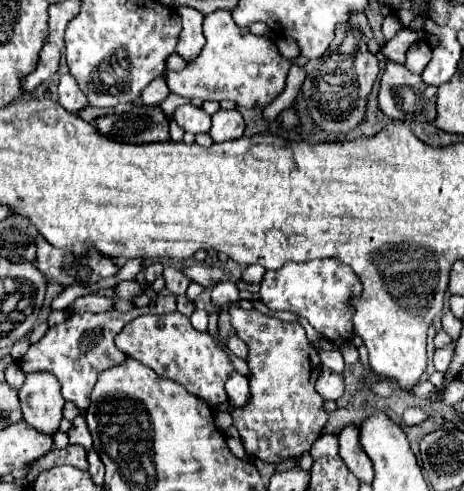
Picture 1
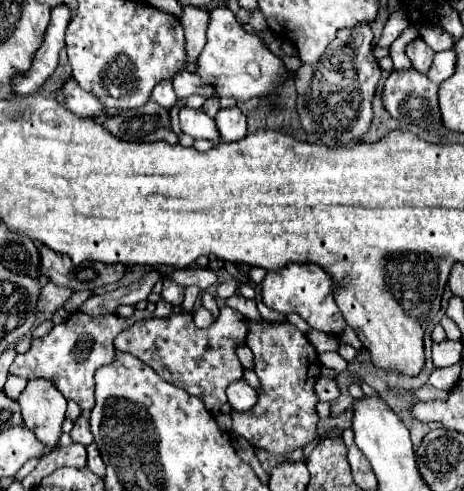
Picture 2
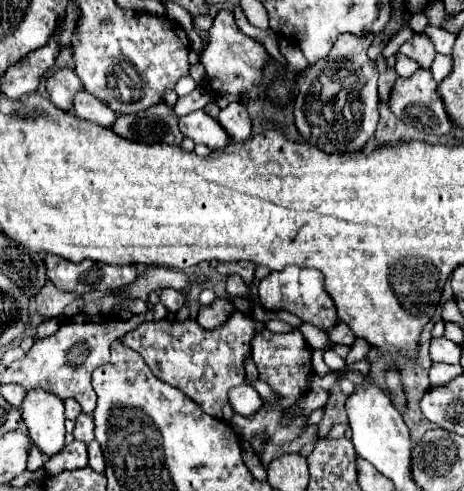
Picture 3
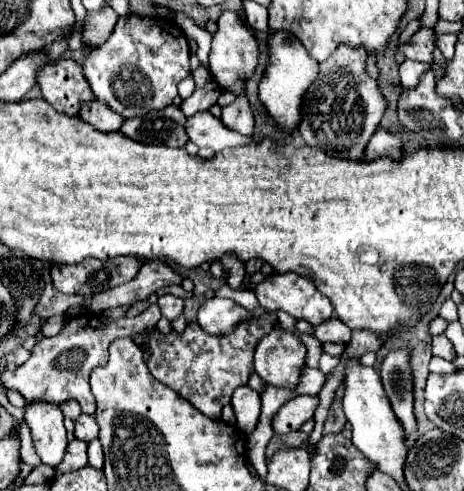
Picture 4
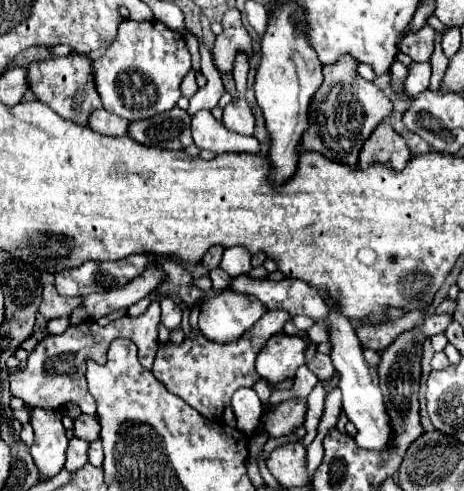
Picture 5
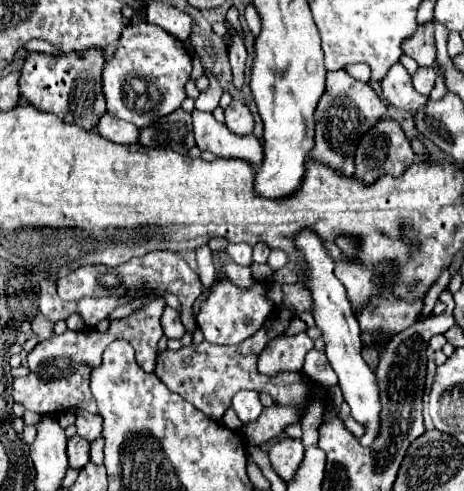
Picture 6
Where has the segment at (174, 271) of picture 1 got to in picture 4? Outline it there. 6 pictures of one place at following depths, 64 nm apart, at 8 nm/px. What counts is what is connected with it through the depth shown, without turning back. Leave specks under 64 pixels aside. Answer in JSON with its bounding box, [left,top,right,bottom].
[158,294,184,320]

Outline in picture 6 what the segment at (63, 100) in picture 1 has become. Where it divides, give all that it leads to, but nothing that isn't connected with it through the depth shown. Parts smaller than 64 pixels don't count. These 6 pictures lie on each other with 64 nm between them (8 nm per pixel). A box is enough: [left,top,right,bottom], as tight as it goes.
[96,114,138,144]

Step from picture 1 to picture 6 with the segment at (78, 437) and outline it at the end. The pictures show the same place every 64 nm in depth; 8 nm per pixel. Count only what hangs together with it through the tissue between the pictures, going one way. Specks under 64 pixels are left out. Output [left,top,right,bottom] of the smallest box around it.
[75,410,102,442]

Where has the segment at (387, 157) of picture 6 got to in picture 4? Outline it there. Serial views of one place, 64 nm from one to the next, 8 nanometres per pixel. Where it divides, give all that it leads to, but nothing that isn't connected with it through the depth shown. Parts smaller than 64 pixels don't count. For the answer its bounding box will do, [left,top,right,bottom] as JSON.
[366,128,402,160]

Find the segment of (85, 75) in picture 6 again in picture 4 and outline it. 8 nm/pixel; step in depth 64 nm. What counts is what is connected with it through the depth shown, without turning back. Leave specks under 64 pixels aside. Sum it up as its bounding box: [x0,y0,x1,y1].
[36,60,94,116]

